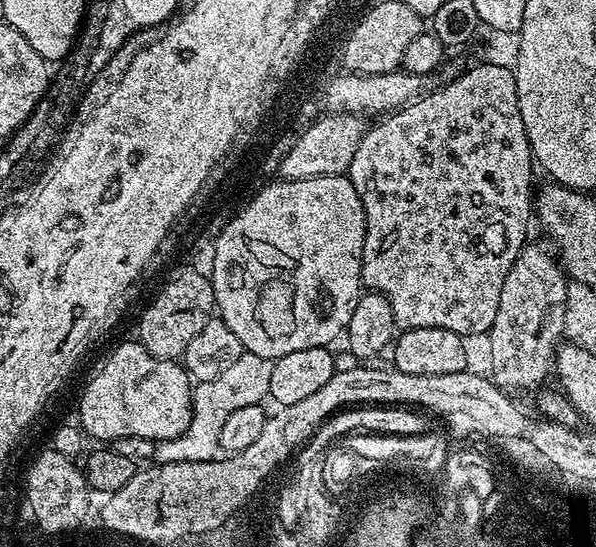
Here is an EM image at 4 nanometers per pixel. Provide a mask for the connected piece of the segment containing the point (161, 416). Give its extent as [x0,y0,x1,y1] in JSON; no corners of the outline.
[78,341,193,441]

